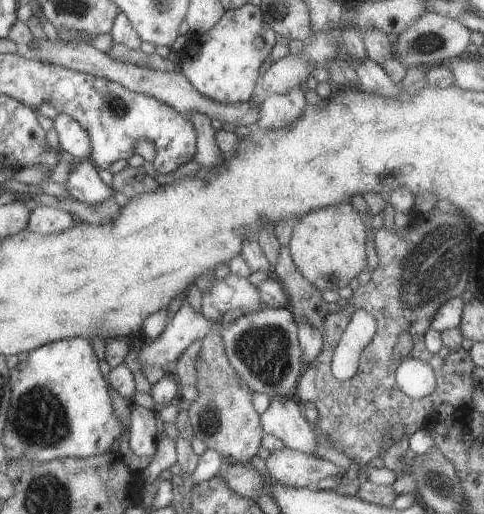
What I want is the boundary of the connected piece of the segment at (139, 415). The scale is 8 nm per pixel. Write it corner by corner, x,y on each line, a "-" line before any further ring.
130,405
130,415
128,421
129,449
135,454
143,458
151,458
156,450
156,441
158,439
158,433
155,430
157,426
157,414
156,410
148,410
138,405

